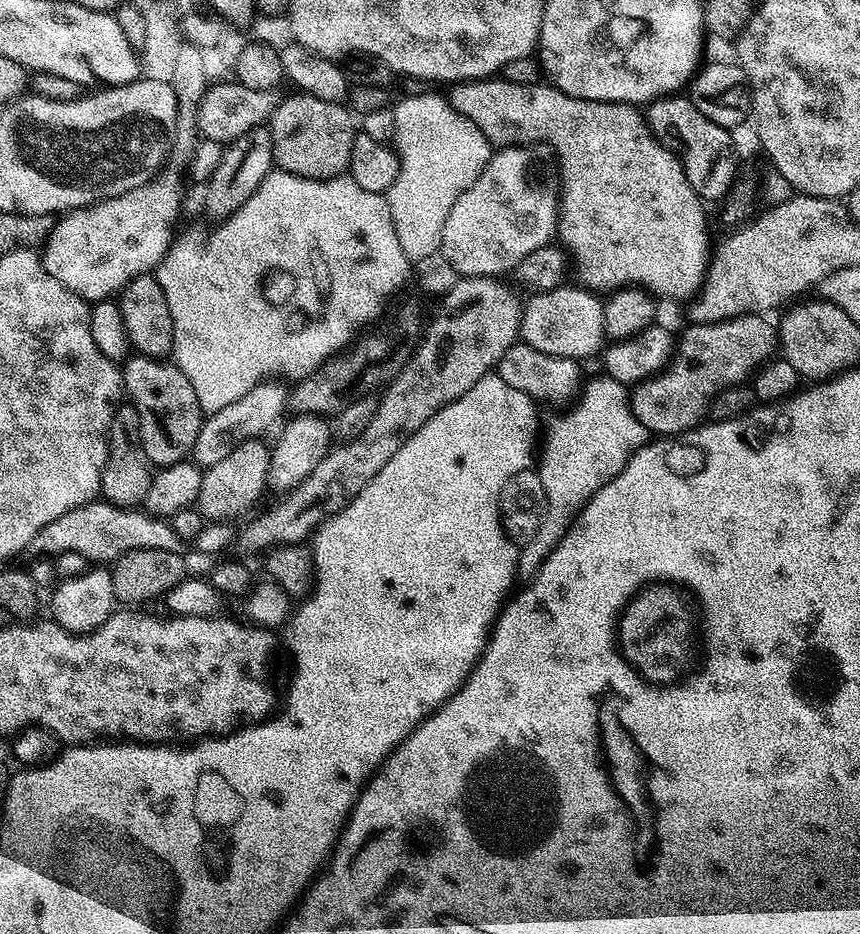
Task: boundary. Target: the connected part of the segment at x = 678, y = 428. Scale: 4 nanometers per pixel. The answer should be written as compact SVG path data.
M760 314L709 324L689 323L687 327L675 341L672 359L630 392L634 417L649 434L660 438L671 438L700 427L713 398L723 388L745 383L778 348L777 325Z

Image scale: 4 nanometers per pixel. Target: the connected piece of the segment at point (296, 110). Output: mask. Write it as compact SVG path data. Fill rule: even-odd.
M297 91L296 96L288 96L279 101L272 112L271 120L266 127L272 132L272 163L281 172L289 172L307 180L333 180L348 172L350 154L354 146L354 138L358 128L352 125L354 116L343 103L323 101L312 97L309 93Z

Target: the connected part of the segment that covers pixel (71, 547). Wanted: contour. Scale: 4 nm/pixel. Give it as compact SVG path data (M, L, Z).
M97 498L78 506L62 518L54 518L50 526L42 526L34 534L30 548L41 557L55 558L64 552L77 552L90 562L104 566L125 556L130 550L170 550L183 553L186 540L178 535L167 519L140 508L119 508Z

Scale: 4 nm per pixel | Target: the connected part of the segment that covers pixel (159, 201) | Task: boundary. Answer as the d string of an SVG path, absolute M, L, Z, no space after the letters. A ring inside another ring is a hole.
M160 174L121 196L100 200L86 208L77 208L75 212L61 215L53 223L52 233L42 245L45 270L54 274L66 290L89 302L111 301L132 280L155 273L174 243L172 227L180 216L180 182L175 176Z

